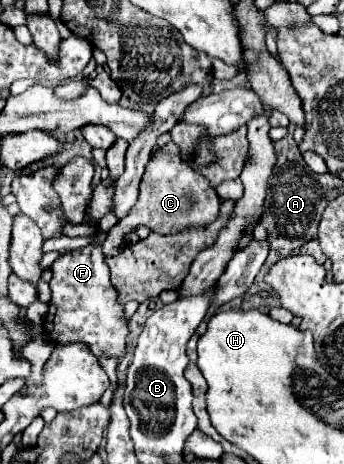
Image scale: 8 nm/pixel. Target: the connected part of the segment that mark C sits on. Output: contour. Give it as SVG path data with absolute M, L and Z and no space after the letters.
M168 143L166 147L152 153L146 165L144 177L140 181L138 201L130 209L130 213L106 233L106 239L102 245L104 253L116 255L120 249L124 249L126 235L134 233L140 225L160 235L176 233L188 225L208 225L218 217L218 207L220 207L220 199L214 187L210 185L210 181L202 173L196 173L194 169L190 169L190 165L180 159L178 145Z

